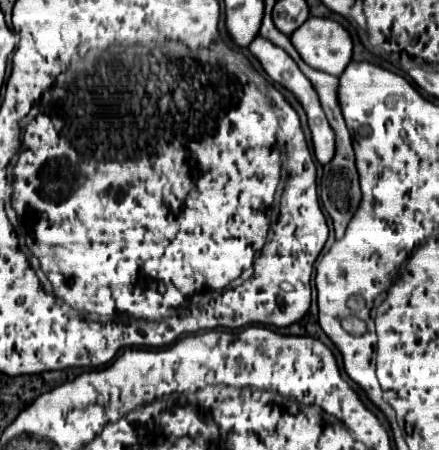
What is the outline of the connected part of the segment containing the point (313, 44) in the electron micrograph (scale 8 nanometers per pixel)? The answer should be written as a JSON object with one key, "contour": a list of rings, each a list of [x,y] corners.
{"contour":[[[310,17],[290,37],[302,59],[318,71],[342,75],[352,61],[352,37],[338,21]]]}

